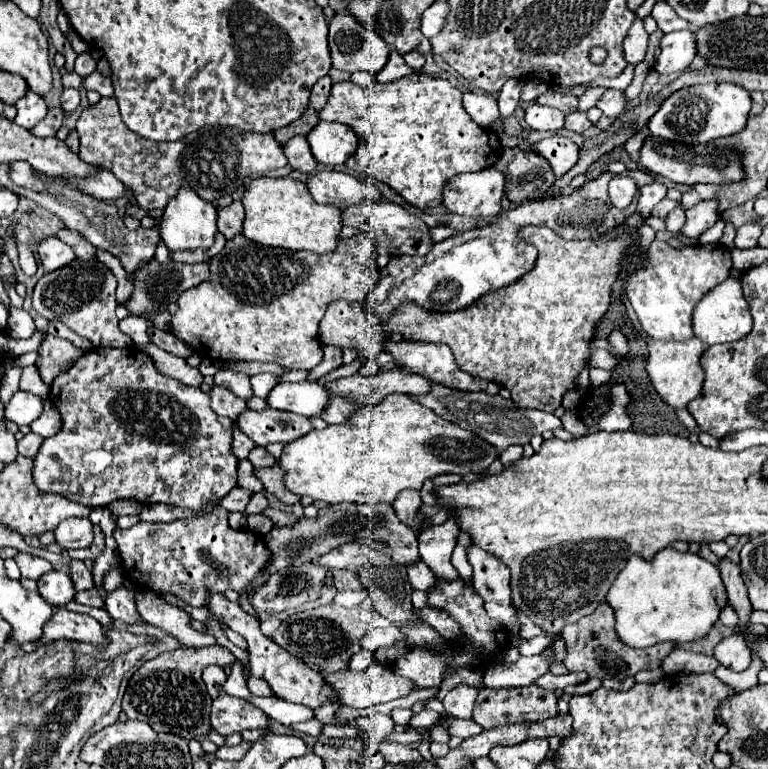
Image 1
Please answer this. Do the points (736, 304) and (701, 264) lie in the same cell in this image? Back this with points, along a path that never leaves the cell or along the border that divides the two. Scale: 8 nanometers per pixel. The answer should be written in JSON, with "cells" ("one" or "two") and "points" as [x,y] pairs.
{"cells":"two","points":[[695,337],[692,325],[692,315],[695,306],[701,301],[701,298],[704,298],[715,286],[721,285],[721,282],[724,282],[731,275]]}

